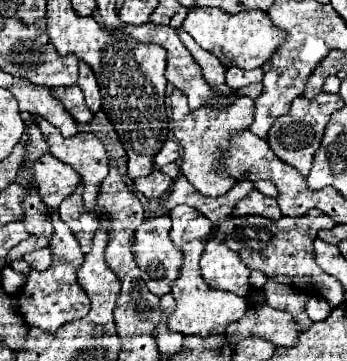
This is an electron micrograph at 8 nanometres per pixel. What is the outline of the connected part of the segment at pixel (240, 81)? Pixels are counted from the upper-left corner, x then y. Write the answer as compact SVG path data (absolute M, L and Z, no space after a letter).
M230 67L226 71L226 85L230 89L242 89L250 83L260 83L264 77L264 71L262 69L250 69L250 71L244 71L240 67Z

